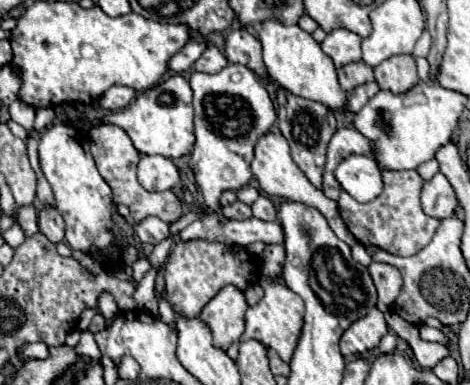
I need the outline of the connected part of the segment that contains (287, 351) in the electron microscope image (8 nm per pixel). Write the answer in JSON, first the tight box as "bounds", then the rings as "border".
{"bounds":[242,277,304,363],"border":[[[260,277],[260,287],[264,289],[264,297],[254,307],[248,307],[246,331],[244,331],[242,339],[244,341],[248,341],[248,339],[262,341],[270,349],[274,349],[282,357],[284,363],[290,363],[296,343],[300,339],[302,325],[304,325],[304,301],[294,291],[290,291],[284,283],[272,283],[266,277]]]}

